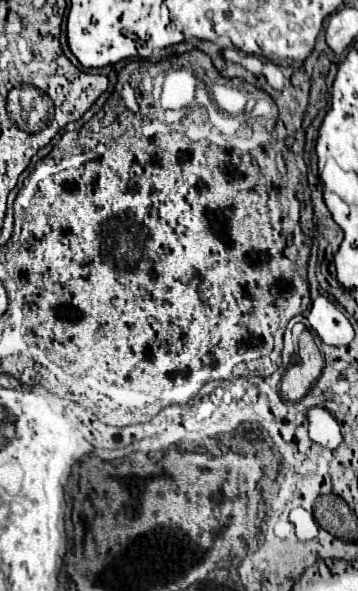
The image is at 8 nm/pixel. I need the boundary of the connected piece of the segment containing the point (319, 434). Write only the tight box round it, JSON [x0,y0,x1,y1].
[308,408,342,450]

